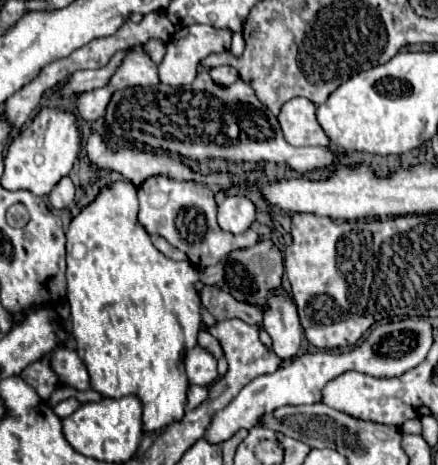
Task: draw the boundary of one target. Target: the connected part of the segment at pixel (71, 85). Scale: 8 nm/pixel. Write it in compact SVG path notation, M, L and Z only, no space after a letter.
M117 51L109 63L101 69L85 69L85 71L75 71L69 77L69 83L61 89L61 97L71 97L71 95L79 95L83 91L91 91L97 87L103 87L107 83L107 79L111 79L113 71L119 67L119 63L123 61L123 57L127 55L127 51Z

